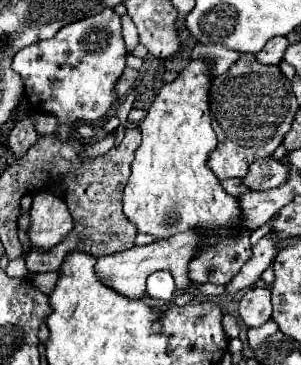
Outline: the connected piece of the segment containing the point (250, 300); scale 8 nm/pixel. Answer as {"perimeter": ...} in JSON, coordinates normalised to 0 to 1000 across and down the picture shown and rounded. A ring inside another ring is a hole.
{"perimeter":[[[850,786],[811,803],[797,819],[797,874],[824,901],[870,896],[904,868],[904,830],[897,830],[897,792]]]}

